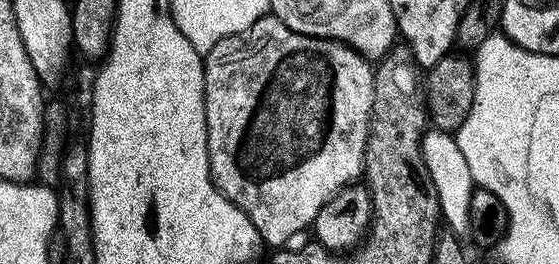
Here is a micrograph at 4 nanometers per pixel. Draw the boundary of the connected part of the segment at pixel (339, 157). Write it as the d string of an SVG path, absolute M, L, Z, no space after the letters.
M266 16L255 20L251 28L238 34L227 36L215 44L204 55L205 63L205 119L207 120L207 152L209 153L209 175L222 194L237 205L248 216L251 224L259 232L262 243L267 247L281 248L296 236L300 230L308 231L319 215L319 210L331 198L350 183L356 183L362 177L367 162L367 136L369 135L369 117L373 103L373 71L370 59L357 53L352 46L344 42L334 42L332 38L312 38L295 32L283 24L283 20Z

